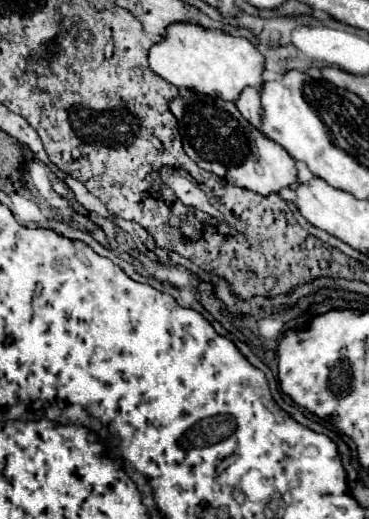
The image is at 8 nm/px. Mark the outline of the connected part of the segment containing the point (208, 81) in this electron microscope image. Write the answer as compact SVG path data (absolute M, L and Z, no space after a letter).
M175 23L167 29L167 35L149 49L151 69L175 87L185 87L209 97L223 97L233 101L245 87L261 91L265 57L243 37L231 37L221 31L203 29L191 23Z

